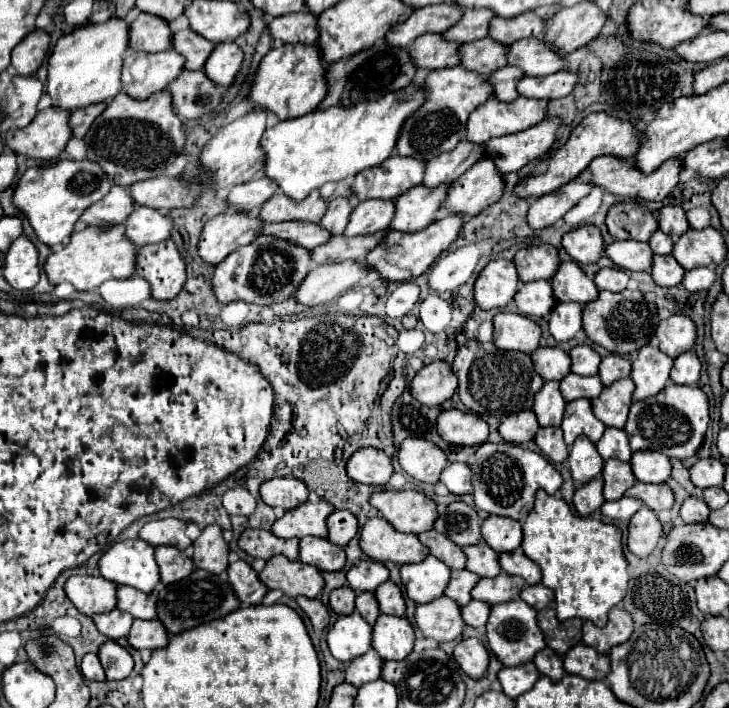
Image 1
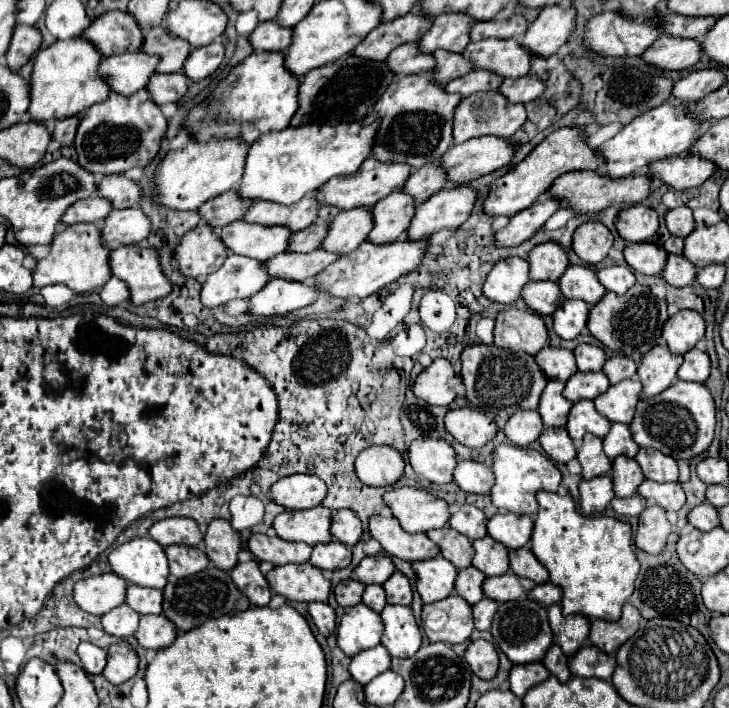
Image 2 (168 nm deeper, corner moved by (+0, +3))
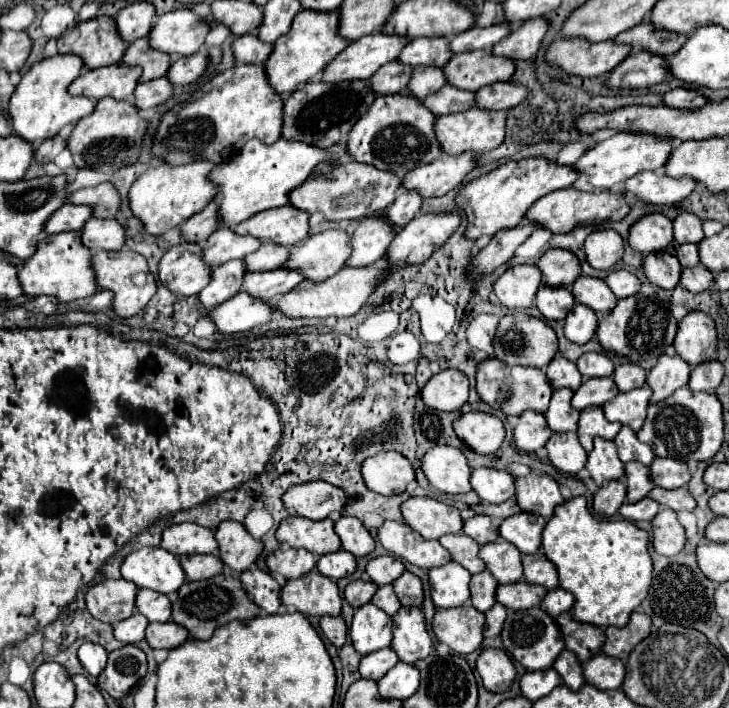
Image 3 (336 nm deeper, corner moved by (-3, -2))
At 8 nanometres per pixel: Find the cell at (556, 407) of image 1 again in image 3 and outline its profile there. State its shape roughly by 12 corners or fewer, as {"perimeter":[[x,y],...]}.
{"perimeter":[[553,391],[545,419],[551,431],[577,431],[573,391]]}

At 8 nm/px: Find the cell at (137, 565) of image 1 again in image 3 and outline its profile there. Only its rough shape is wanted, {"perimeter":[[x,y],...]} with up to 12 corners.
{"perimeter":[[161,547],[129,553],[121,573],[165,595],[185,583],[177,557]]}

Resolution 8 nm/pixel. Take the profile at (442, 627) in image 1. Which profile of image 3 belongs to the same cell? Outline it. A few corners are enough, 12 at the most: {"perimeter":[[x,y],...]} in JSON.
{"perimeter":[[471,603],[439,609],[433,631],[455,653],[481,647],[485,615]]}

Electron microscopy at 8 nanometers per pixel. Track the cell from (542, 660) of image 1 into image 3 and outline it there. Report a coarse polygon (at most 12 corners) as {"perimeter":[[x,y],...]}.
{"perimeter":[[567,649],[553,669],[563,683],[579,691],[585,683],[581,661]]}

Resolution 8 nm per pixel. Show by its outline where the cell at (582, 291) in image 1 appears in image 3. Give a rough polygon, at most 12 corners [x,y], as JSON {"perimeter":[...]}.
{"perimeter":[[581,275],[573,297],[605,315],[617,305],[605,281]]}

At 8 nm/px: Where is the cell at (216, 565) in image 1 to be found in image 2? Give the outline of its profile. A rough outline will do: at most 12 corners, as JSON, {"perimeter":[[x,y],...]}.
{"perimeter":[[212,520],[204,534],[208,560],[232,570],[240,536],[226,520]]}

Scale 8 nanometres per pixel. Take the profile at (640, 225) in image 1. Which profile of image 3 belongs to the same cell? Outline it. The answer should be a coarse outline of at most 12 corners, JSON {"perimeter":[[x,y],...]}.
{"perimeter":[[661,213],[641,217],[629,245],[659,253],[673,243],[673,223]]}

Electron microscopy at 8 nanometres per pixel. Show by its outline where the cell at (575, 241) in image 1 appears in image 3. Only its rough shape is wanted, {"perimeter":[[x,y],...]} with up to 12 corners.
{"perimeter":[[613,229],[593,231],[585,241],[587,263],[611,269],[623,257]]}

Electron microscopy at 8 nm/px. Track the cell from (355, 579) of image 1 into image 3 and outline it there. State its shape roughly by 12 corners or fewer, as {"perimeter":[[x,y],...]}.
{"perimeter":[[375,557],[367,565],[379,587],[393,583],[405,571],[401,559]]}

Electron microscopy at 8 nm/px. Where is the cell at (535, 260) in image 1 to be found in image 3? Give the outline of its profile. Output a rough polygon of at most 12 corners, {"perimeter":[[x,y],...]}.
{"perimeter":[[549,249],[537,263],[543,283],[571,287],[581,275],[579,259]]}

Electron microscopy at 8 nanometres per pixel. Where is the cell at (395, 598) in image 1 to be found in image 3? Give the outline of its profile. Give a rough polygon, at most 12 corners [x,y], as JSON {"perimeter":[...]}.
{"perimeter":[[405,571],[393,581],[395,593],[405,607],[423,603],[423,583]]}

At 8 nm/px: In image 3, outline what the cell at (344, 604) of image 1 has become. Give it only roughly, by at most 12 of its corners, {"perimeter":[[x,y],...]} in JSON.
{"perimeter":[[363,579],[351,581],[345,599],[353,607],[371,601],[377,585]]}

